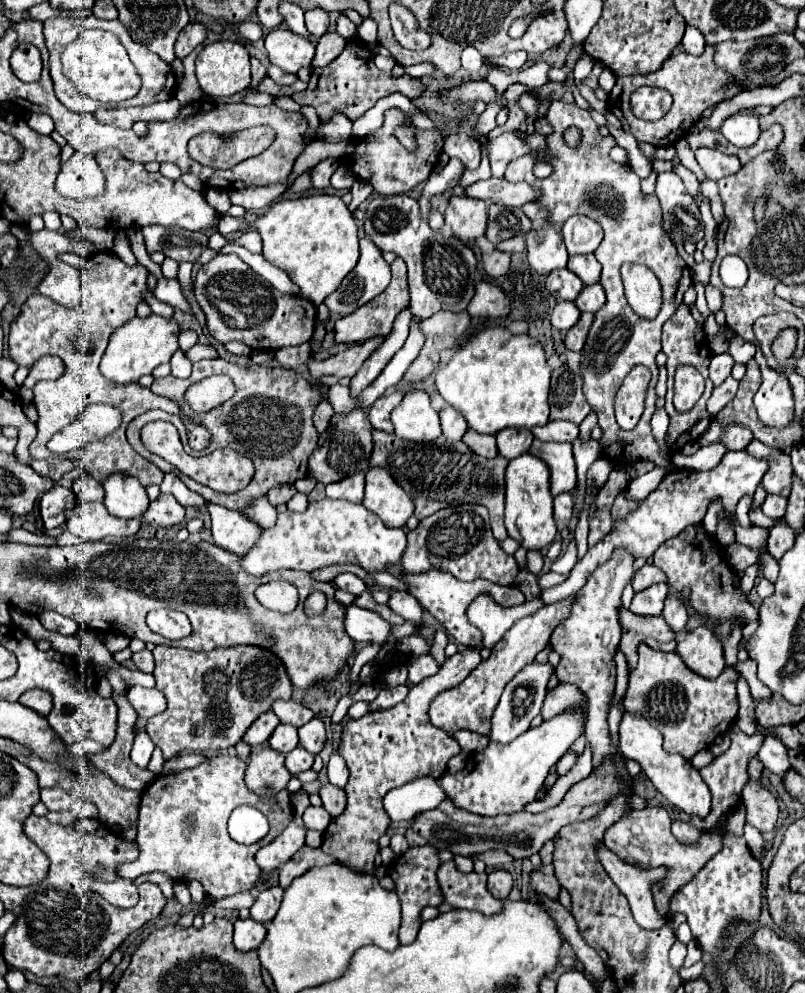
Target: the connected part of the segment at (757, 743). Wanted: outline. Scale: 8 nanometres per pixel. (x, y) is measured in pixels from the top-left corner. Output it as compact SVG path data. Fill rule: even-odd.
M732 726L732 728L730 728L730 738L732 738L730 748L728 748L724 754L716 756L716 758L712 760L712 764L708 764L708 766L704 766L704 768L700 770L700 774L702 774L702 778L704 778L704 782L708 784L710 794L712 794L712 808L710 808L710 812L708 812L706 818L690 818L690 816L688 816L686 822L692 824L694 828L702 830L702 832L716 830L718 824L720 824L720 816L722 816L722 814L730 814L732 808L736 808L736 806L740 804L740 800L742 800L742 788L750 782L750 776L748 776L748 762L758 754L758 750L760 750L760 746L762 746L762 742L764 742L764 736L762 736L762 734L748 736L748 734L744 734L738 726Z

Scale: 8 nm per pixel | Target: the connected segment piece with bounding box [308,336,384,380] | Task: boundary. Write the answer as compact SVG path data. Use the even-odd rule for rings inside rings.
M376 336L376 338L366 340L366 342L354 344L354 346L346 348L344 352L338 352L338 354L334 354L322 362L310 362L308 364L310 376L314 380L322 378L324 374L332 374L336 378L352 378L352 376L356 376L356 372L364 364L364 360L372 352L376 352L382 342L384 342L384 336Z

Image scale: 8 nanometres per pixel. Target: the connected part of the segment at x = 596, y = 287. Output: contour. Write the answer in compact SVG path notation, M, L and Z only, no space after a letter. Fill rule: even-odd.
M592 284L592 286L584 286L580 296L574 300L574 304L580 308L580 312L598 312L606 302L604 296L604 288L600 284Z

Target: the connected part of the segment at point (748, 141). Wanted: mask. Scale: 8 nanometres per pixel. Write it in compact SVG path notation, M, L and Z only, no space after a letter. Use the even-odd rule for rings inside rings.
M738 112L734 116L730 116L720 132L736 146L752 146L758 138L760 138L760 124L758 124L758 116L756 114L748 114L748 112Z

